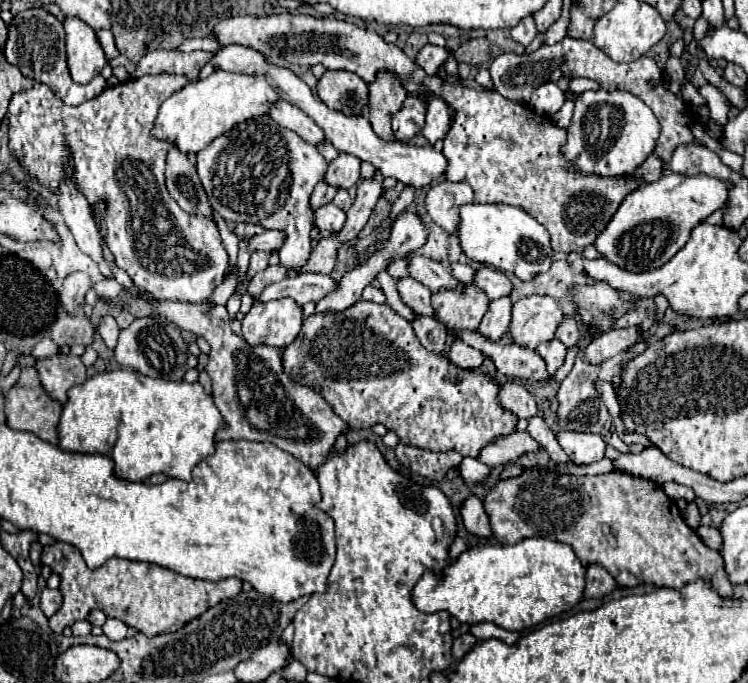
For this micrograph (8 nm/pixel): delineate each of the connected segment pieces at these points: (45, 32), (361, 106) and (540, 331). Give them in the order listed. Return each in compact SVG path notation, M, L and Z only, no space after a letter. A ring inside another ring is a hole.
M35 7L31 11L17 13L15 19L13 19L11 27L13 27L13 31L17 29L17 43L15 43L15 33L9 33L9 39L5 45L5 57L11 65L19 67L25 77L31 77L31 79L41 81L47 87L51 87L53 93L65 105L79 105L83 101L89 101L89 99L97 97L107 87L107 81L101 75L97 75L93 79L93 83L87 83L87 85L79 85L71 79L69 69L67 69L67 61L65 61L65 31L63 31L63 25L57 17L49 15L41 7ZM15 19L17 19L17 25L15 25Z
M325 71L317 83L319 99L345 115L361 115L367 109L367 83L349 71Z
M529 295L513 303L509 335L513 343L535 349L543 341L551 341L563 311L549 295Z

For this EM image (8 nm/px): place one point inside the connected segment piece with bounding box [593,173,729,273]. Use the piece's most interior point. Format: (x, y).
(653, 222)

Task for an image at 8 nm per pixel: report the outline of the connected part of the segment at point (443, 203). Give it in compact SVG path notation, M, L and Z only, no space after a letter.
M441 181L431 185L425 195L429 219L447 233L457 233L457 209L467 203L473 203L473 189L465 183Z

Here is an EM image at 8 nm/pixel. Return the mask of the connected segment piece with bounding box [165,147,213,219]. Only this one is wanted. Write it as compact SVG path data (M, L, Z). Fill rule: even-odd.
M171 147L167 153L165 181L167 181L169 195L179 203L179 207L185 213L203 215L203 217L213 219L213 209L197 177L195 165L177 147Z

